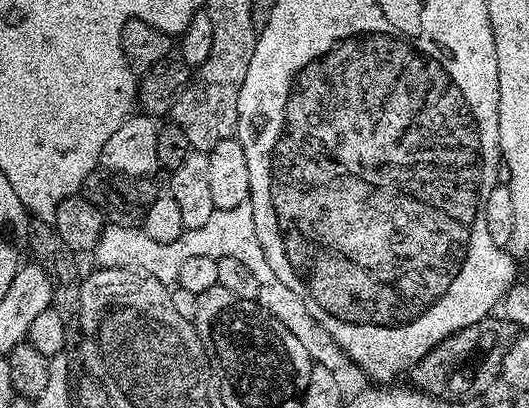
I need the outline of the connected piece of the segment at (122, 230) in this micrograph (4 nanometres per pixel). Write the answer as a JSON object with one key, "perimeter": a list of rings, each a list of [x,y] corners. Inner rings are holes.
{"perimeter":[[[248,202],[239,204],[239,208],[214,210],[211,220],[207,220],[203,228],[186,230],[179,239],[169,244],[161,244],[151,236],[147,236],[142,227],[108,223],[93,251],[93,257],[97,260],[96,265],[102,269],[111,267],[135,269],[168,286],[176,283],[180,265],[196,256],[211,256],[216,259],[234,257],[245,265],[259,283],[274,281],[271,264],[267,264],[263,244],[259,244],[259,236],[255,232],[253,208]]]}

